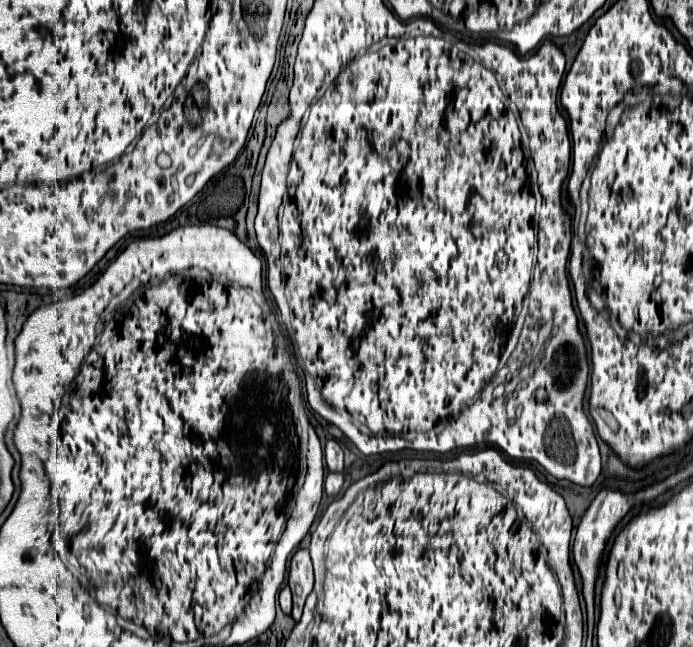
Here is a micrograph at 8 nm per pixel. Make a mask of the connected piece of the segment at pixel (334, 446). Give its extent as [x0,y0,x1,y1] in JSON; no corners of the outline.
[324,439,344,471]

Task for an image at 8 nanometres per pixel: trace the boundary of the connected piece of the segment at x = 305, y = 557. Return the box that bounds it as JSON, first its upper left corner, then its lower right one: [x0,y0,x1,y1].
[288,549,314,621]

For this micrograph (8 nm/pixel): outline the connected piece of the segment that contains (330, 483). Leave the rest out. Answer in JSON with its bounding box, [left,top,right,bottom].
[324,473,344,495]

